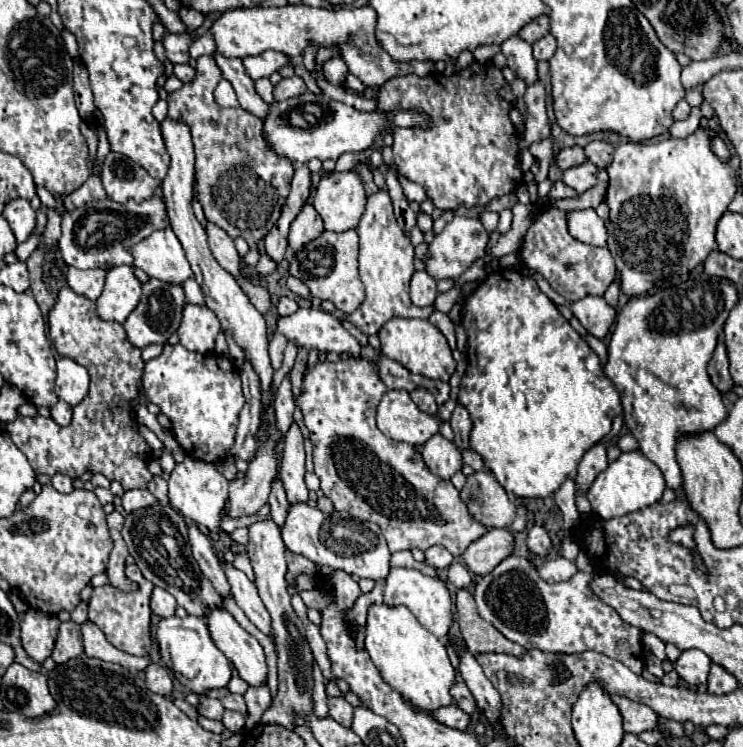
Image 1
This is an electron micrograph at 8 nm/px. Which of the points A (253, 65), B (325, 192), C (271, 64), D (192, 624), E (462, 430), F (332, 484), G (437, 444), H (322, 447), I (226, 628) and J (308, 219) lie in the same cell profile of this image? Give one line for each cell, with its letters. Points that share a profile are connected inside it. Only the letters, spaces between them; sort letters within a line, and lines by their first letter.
A C
B
D
E
F H
G
I
J

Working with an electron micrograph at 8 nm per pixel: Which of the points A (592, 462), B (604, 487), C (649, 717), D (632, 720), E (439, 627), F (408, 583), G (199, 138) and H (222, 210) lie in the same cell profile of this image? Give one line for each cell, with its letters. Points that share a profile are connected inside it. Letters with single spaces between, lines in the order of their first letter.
A
B
C D
E F
G H

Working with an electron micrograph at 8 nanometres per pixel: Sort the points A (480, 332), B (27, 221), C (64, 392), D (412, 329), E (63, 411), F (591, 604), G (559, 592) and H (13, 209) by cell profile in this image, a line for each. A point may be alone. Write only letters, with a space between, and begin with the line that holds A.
A
B H
C
D
E
F G

